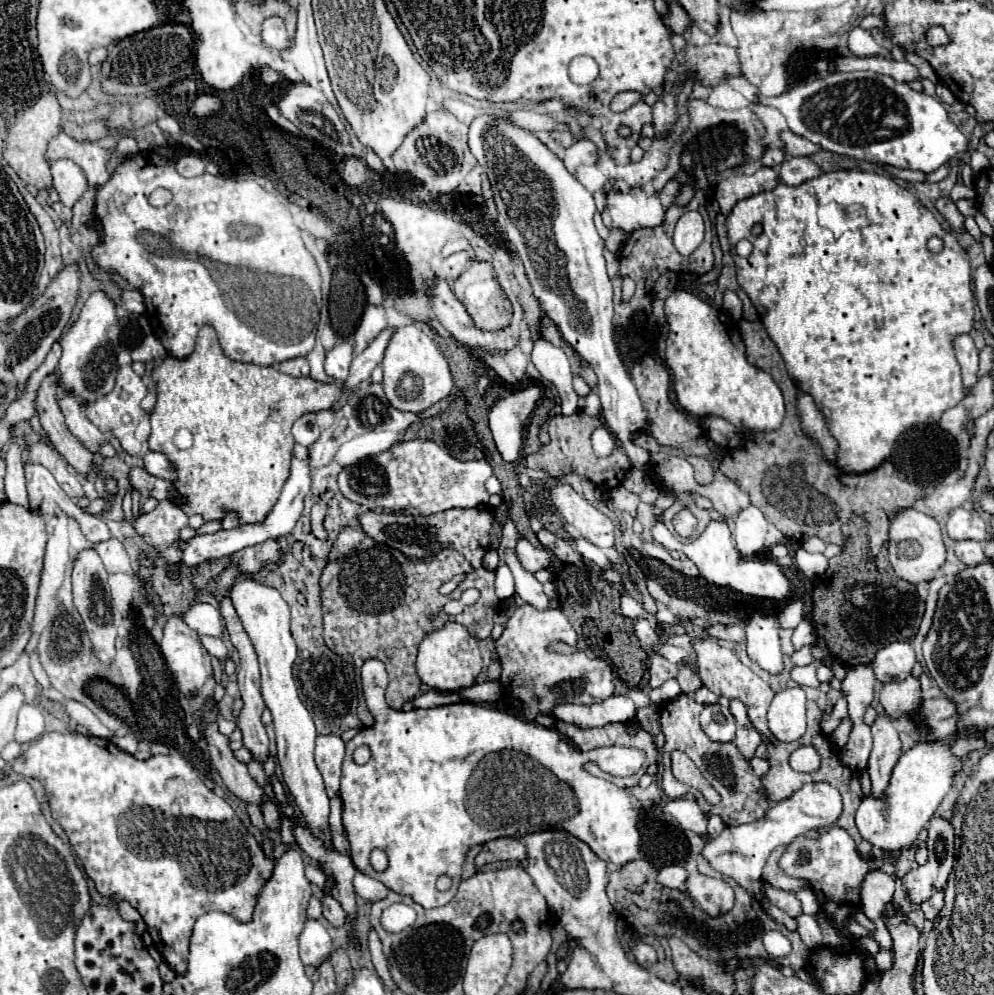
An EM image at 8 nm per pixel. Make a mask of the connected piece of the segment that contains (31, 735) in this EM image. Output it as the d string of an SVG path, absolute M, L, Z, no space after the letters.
M24 704L18 712L18 726L16 726L16 742L28 744L44 734L44 716L34 704Z

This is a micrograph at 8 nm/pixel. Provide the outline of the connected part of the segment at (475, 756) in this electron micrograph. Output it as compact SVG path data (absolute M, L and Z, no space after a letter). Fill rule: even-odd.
M370 658L364 662L362 666L362 688L364 688L364 698L366 698L366 704L368 704L368 710L372 712L374 716L374 726L368 728L368 730L362 730L358 732L348 744L346 744L346 756L344 756L344 762L342 762L342 786L340 786L340 798L344 796L344 812L342 812L342 820L344 820L344 828L346 828L346 836L350 840L350 858L352 862L360 868L360 872L380 880L386 888L394 890L396 894L404 894L404 896L412 896L414 902L418 902L422 908L436 908L436 906L444 906L448 904L454 894L456 894L456 888L460 884L460 870L462 870L462 864L466 860L466 852L472 844L484 844L484 842L490 842L490 840L496 840L496 838L524 838L526 834L532 834L532 832L540 832L540 830L566 830L568 834L580 838L582 842L586 842L592 852L602 858L604 862L608 862L610 866L624 866L632 860L638 860L642 858L642 840L644 840L644 834L640 830L640 824L642 822L652 822L652 820L660 820L660 822L668 822L668 818L664 818L662 814L658 814L656 810L652 808L646 808L638 798L630 796L628 792L622 792L622 788L614 786L612 782L606 782L606 780L600 780L592 774L588 774L582 766L584 762L592 760L600 766L600 770L604 772L612 772L614 776L632 776L636 774L640 768L642 768L642 762L644 762L644 754L638 750L638 748L618 748L618 750L610 750L610 748L602 748L602 750L590 750L590 752L580 752L576 750L576 746L572 746L568 740L564 740L554 728L544 728L540 724L534 724L534 722L528 722L528 720L522 720L520 716L516 714L510 714L510 712L502 712L502 710L496 710L496 708L484 708L484 706L478 706L478 704L472 704L472 702L460 702L460 704L450 704L450 706L438 706L438 708L426 708L426 710L420 710L418 712L402 712L402 710L392 710L386 700L384 700L384 680L388 678L388 672L386 672L386 666L384 662L376 660L376 658ZM362 744L368 744L370 752L372 752L372 758L370 762L366 762L364 766L358 766L352 762L352 752L362 746ZM374 848L380 848L388 854L388 868L384 872L376 872L372 866L370 866L370 852ZM440 874L446 874L452 878L452 886L450 890L446 892L438 892L436 890L436 878Z

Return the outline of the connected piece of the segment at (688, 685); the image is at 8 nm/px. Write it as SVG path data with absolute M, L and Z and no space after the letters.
M680 666L680 672L678 672L676 680L678 680L680 688L682 688L682 694L692 694L702 686L700 676L694 670L690 670L688 666Z

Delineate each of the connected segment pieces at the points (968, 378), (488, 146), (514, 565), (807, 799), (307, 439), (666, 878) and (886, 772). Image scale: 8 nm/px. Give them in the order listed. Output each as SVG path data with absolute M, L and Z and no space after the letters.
M960 334L954 338L954 352L956 358L962 366L962 380L964 380L964 388L966 392L972 390L972 386L976 384L976 372L978 372L978 350L974 346L974 340L970 334Z
M478 116L470 124L470 150L476 156L478 164L486 168L488 180L494 190L494 200L500 216L500 224L512 242L514 250L518 252L526 276L532 286L534 298L540 302L542 312L558 326L562 338L576 350L576 354L592 366L598 376L596 394L602 402L604 416L608 420L608 428L616 432L618 444L626 450L630 462L648 462L648 452L644 448L632 448L630 432L640 430L648 424L648 414L638 398L636 386L628 376L618 346L614 342L614 326L612 326L612 282L606 274L606 260L604 260L604 240L600 238L594 226L594 198L592 194L566 170L562 158L538 140L536 134L524 128L516 128L506 120L496 120L492 116Z
M514 550L506 552L506 564L512 570L514 576L514 586L516 586L516 594L530 606L536 606L536 610L550 610L550 600L546 598L546 594L542 592L542 584L534 578L532 572L524 570L516 558Z
M818 782L818 784L804 784L798 792L794 792L790 798L774 804L768 808L768 812L750 824L742 824L742 826L726 826L720 836L716 836L714 840L710 840L704 850L702 856L710 862L710 866L724 874L730 876L736 884L744 886L744 890L748 890L748 894L752 894L752 898L760 898L760 886L762 886L762 868L770 856L770 852L776 846L788 844L790 840L794 840L800 834L808 834L812 830L820 830L826 826L832 826L842 814L842 800L840 794L836 792L836 788L832 788L830 784Z
M304 414L300 416L294 426L292 426L292 434L294 434L294 440L302 446L310 446L318 440L320 436L320 428L316 424L316 414Z
M666 866L658 872L658 882L662 886L676 888L676 890L682 890L682 886L686 884L686 878L688 878L688 872L684 866Z
M878 716L872 724L874 746L868 760L868 774L871 780L871 794L874 798L882 798L884 790L890 782L890 774L902 754L902 744L892 720Z

